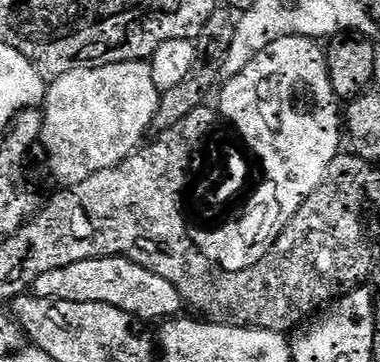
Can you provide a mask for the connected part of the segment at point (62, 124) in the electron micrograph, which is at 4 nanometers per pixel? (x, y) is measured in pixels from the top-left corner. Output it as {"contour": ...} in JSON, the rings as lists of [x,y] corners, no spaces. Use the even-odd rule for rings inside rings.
{"contour":[[[142,61],[109,63],[103,67],[72,69],[72,73],[55,75],[49,80],[46,98],[40,104],[42,133],[40,147],[46,150],[46,167],[62,189],[88,181],[92,173],[112,169],[133,155],[141,142],[140,135],[150,127],[158,110],[160,92],[152,84],[147,64]]]}

